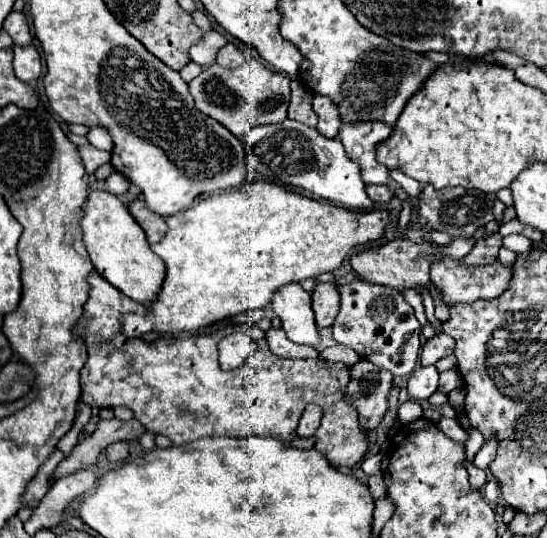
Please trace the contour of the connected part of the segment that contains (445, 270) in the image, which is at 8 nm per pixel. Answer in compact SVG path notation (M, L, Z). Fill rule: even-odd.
M438 260L430 268L432 282L442 290L442 298L448 306L456 302L474 302L478 298L494 298L508 288L510 266L502 266L500 262L482 266L482 268L466 268L458 260Z

